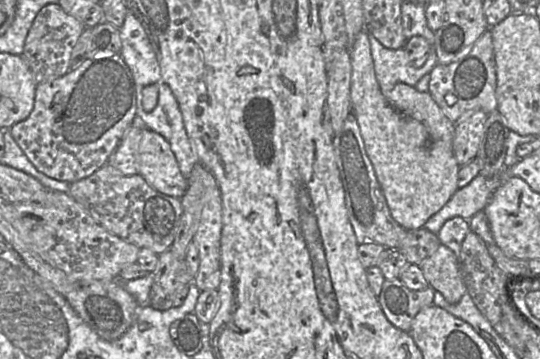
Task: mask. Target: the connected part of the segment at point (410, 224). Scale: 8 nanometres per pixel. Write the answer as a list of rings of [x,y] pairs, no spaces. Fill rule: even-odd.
[[[365,29],[352,42],[350,55],[352,66],[350,90],[352,113],[359,125],[366,152],[373,165],[390,213],[404,229],[422,228],[428,219],[436,214],[459,189],[458,173],[461,166],[450,143],[431,142],[428,130],[420,121],[400,113],[388,103],[375,75],[370,37]]]

